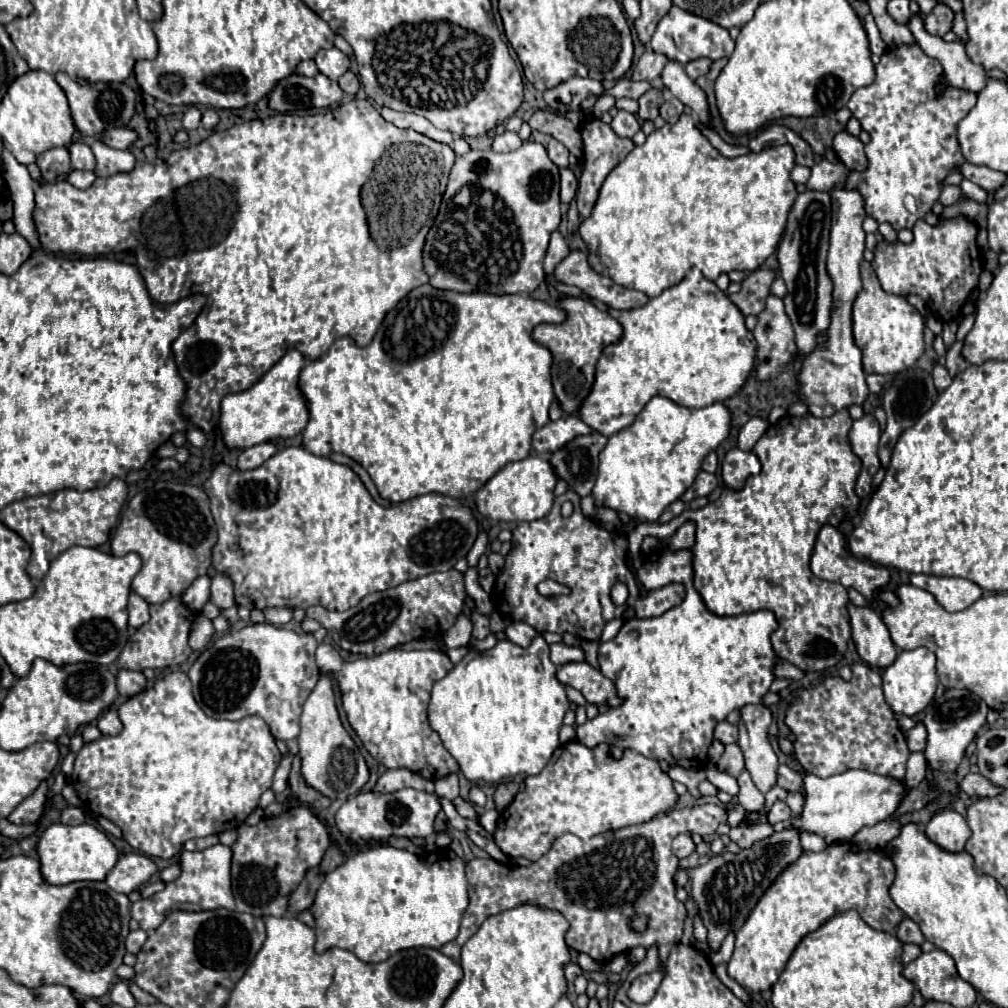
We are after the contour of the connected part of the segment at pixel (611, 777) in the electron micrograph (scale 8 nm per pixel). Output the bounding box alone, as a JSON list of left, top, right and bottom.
[493,741,679,861]

